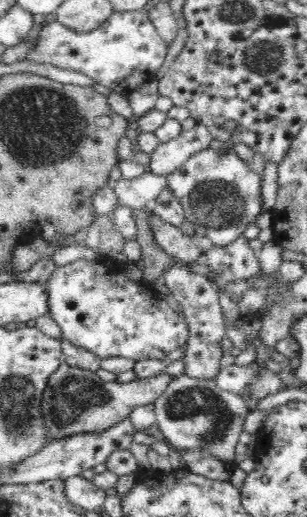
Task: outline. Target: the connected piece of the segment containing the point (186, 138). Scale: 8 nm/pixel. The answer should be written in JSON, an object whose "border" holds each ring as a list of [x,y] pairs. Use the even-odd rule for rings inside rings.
{"border":[[[197,123],[192,129],[183,131],[175,139],[154,149],[149,162],[151,172],[154,175],[167,176],[178,171],[194,153],[208,149],[212,141],[208,128]]]}

